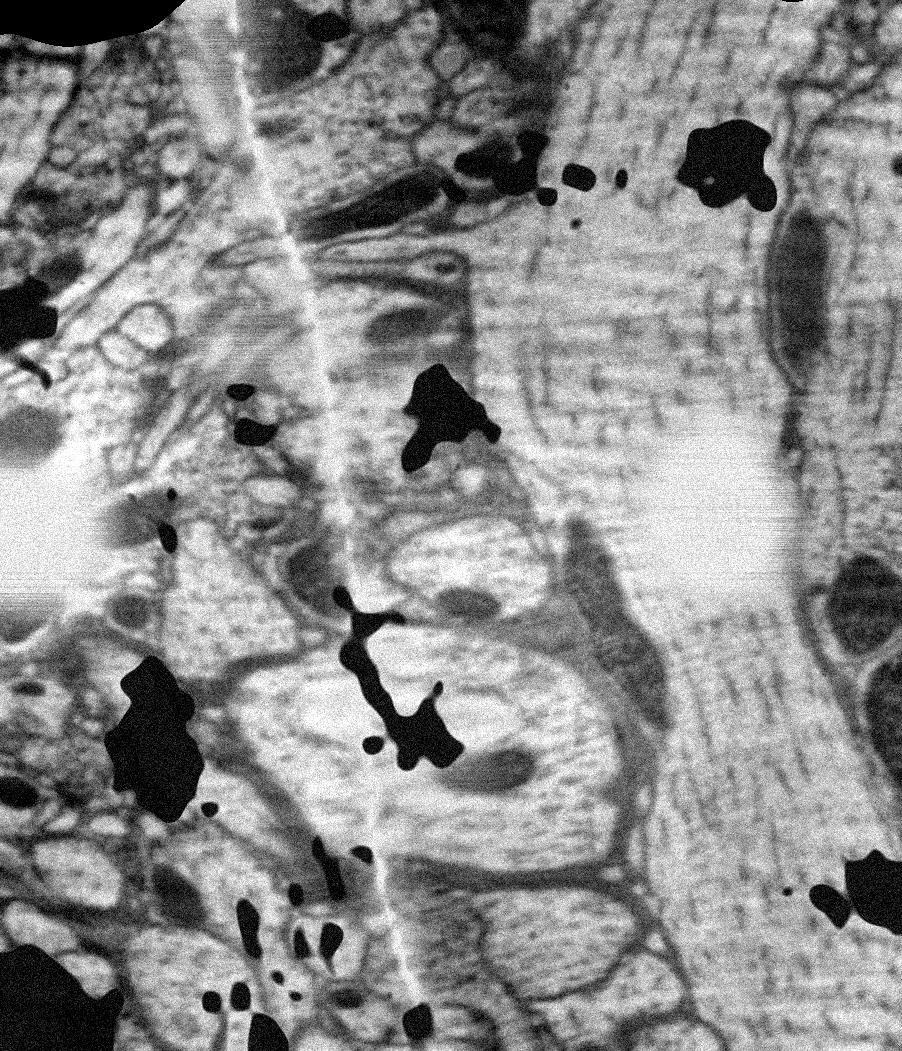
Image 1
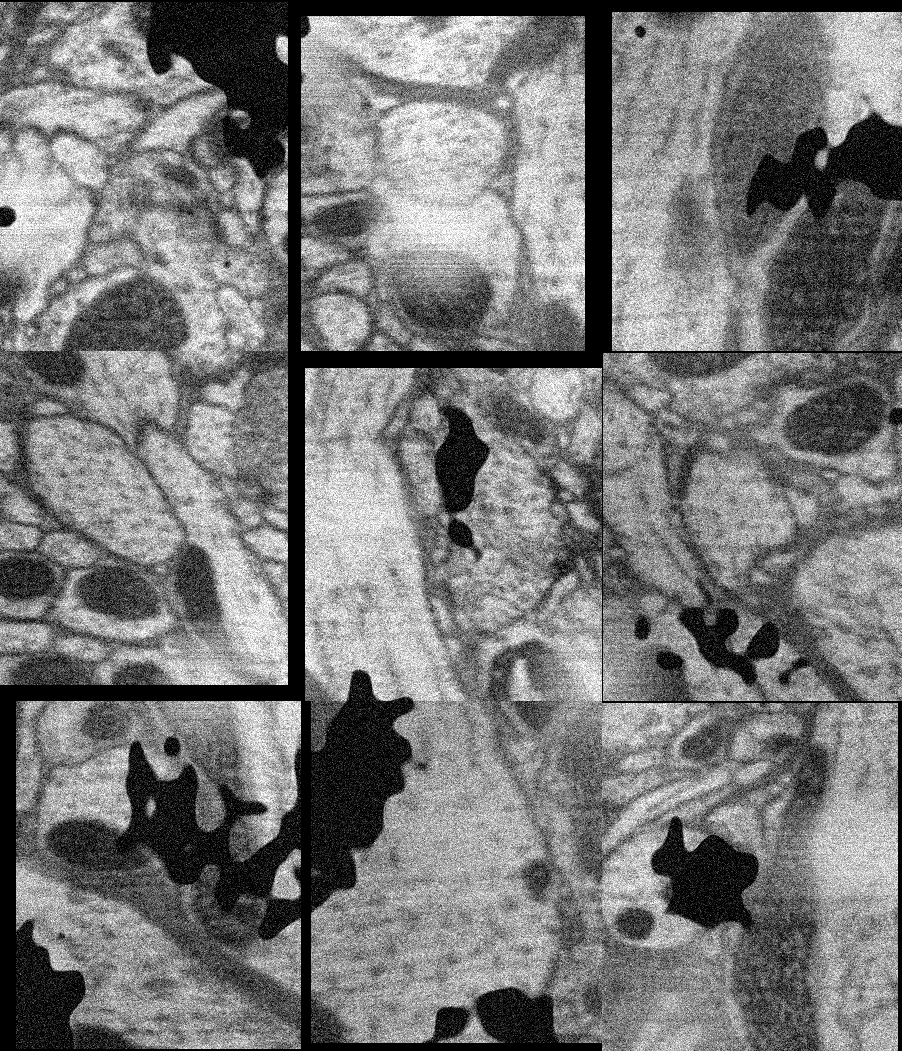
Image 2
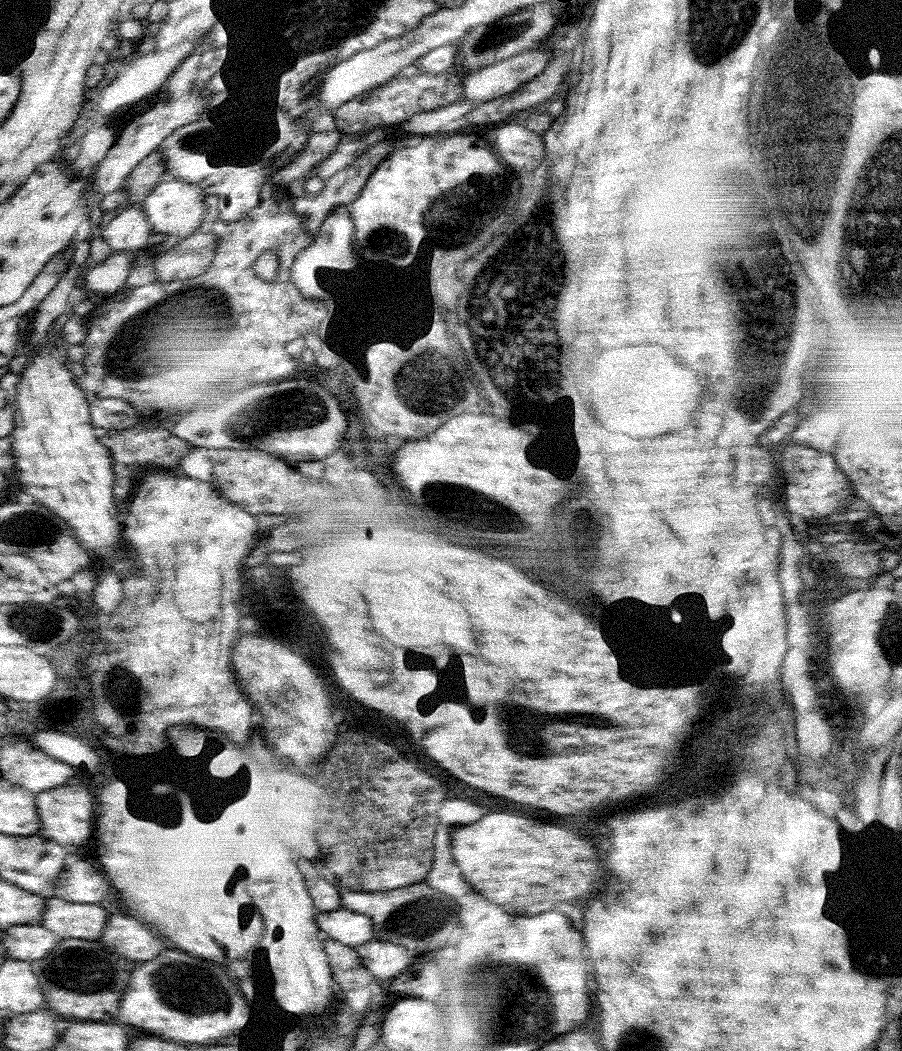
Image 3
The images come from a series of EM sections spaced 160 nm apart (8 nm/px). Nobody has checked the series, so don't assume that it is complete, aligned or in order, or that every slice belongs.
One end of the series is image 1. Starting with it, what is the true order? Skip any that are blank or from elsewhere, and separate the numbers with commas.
1, 2, 3

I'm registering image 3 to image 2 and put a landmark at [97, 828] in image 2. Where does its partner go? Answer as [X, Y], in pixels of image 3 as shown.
[449, 493]

